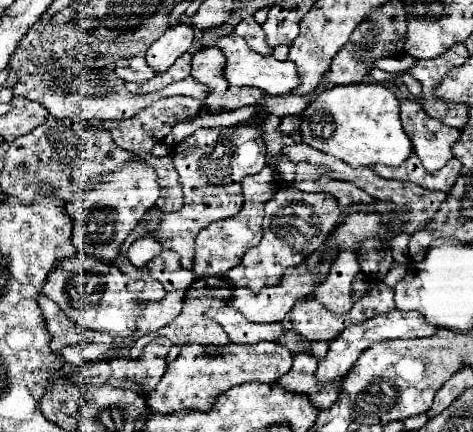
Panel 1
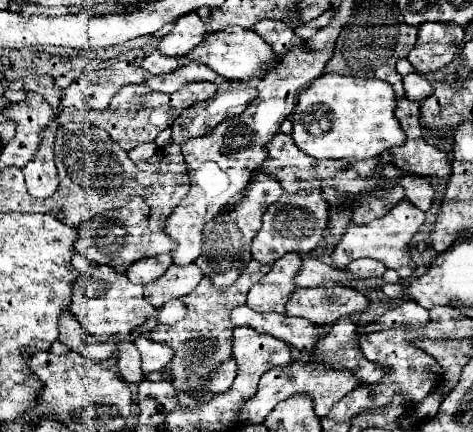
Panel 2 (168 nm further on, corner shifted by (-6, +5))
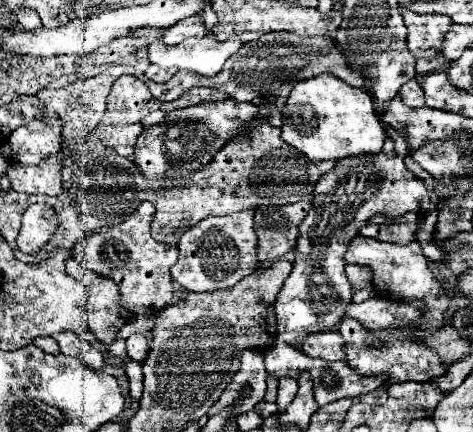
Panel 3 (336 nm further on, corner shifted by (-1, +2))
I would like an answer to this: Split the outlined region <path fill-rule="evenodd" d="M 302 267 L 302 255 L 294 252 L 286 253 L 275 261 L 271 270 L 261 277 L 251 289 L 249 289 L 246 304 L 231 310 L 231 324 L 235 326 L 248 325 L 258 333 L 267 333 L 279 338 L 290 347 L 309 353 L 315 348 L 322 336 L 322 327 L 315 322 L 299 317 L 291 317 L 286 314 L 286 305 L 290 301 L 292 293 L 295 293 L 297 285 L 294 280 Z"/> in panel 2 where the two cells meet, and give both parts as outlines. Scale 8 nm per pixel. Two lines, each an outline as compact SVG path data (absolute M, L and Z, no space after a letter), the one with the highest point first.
M286 253L271 270L249 289L246 305L256 313L286 313L286 305L297 285L294 280L302 267L302 255Z
M246 304L233 308L230 320L235 326L248 325L258 333L272 335L307 353L315 348L323 332L322 327L307 319L291 317L286 313L256 313Z

